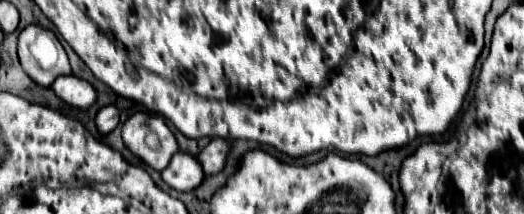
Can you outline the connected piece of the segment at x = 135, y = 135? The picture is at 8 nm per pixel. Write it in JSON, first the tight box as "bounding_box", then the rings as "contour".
{"bounding_box":[121,112,179,172],"contour":[[[135,112],[121,128],[125,146],[147,166],[161,172],[169,166],[173,154],[179,150],[173,132],[159,116]]]}

